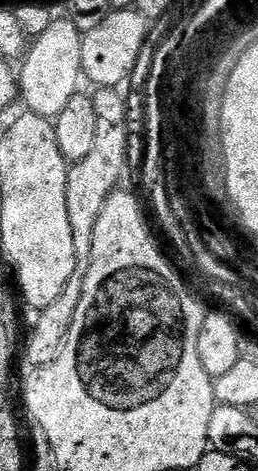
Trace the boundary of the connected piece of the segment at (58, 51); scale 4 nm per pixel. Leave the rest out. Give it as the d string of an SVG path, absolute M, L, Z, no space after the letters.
M57 19L47 31L31 42L32 50L22 69L22 101L39 117L54 119L70 103L70 99L81 88L82 43L84 38L70 19Z

